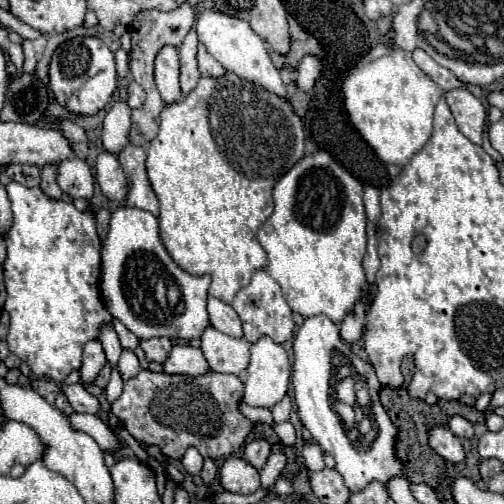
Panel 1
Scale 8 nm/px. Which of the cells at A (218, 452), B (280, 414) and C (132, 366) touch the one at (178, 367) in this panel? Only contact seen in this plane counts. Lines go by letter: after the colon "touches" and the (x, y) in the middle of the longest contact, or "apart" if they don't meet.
A: touches (186, 375)
B: apart
C: apart

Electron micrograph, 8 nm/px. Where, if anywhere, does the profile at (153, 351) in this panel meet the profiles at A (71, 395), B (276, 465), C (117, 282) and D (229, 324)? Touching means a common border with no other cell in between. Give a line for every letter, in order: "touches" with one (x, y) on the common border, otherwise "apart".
A: apart
B: apart
C: touches (154, 337)
D: apart

